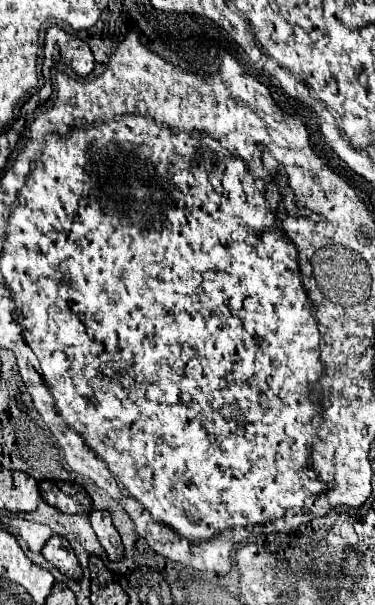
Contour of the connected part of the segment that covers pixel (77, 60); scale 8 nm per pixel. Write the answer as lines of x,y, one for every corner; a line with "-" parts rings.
50,27
46,31
44,55
50,55
56,61
68,63
81,77
87,76
95,66
94,55
88,47
88,43
78,37
66,35
64,31
58,31
56,27

